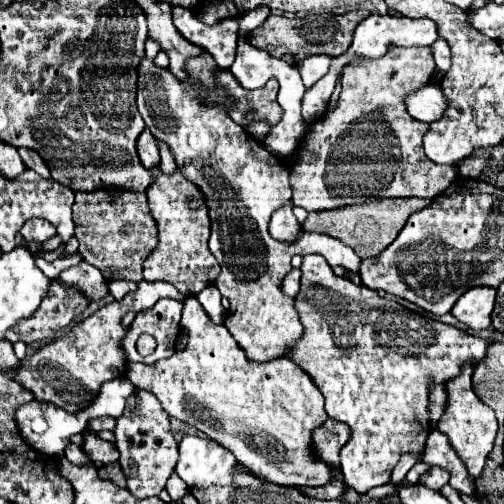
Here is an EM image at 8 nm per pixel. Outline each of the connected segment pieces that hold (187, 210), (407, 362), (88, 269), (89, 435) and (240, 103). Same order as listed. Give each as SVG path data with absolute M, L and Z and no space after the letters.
M151 167L149 171L153 175L153 183L147 189L147 199L149 199L153 219L157 221L159 245L147 257L147 261L143 263L143 279L145 281L169 281L183 295L197 295L199 291L203 291L203 287L209 287L219 277L219 263L207 247L207 241L209 241L209 235L211 235L211 219L207 215L207 203L201 195L201 191L195 187L195 183L187 181L185 175L177 173L177 171L181 171L179 167L171 175L165 175L161 171L161 167Z
M318 254L303 256L301 291L295 297L295 309L303 323L303 335L287 349L287 359L299 365L325 397L325 411L331 419L351 427L351 439L341 455L341 473L349 487L365 493L371 487L389 481L391 469L399 457L409 451L421 451L431 433L429 421L429 385L447 383L463 371L467 363L477 365L485 359L489 339L469 335L463 329L431 319L419 311L411 311L391 297L379 297L373 289L355 285L345 277L337 277Z
M86 261L70 267L67 275L61 275L59 281L67 287L79 287L93 301L101 301L109 295L108 282L101 271Z
M89 429L83 431L83 437L85 437L85 441L83 441L81 447L85 449L85 453L89 453L93 463L107 465L107 463L117 463L119 461L119 451L117 451L117 447L113 443L107 443L107 441L99 439Z
M221 71L217 79L219 85L237 99L237 105L229 111L229 117L241 127L247 127L247 123L253 119L267 119L273 125L281 119L283 111L277 103L279 83L275 83L275 79L269 79L265 87L259 87L255 91L243 89L229 71Z

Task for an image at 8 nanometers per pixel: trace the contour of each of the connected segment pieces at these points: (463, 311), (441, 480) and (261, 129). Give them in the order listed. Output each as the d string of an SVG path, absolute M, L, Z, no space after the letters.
M473 287L463 297L459 297L451 313L471 329L489 329L491 311L495 307L495 295L497 289L493 287Z
M435 465L435 467L431 467L431 471L427 471L427 473L419 479L419 483L421 483L421 485L427 485L429 489L437 489L437 491L439 491L439 489L449 481L449 477L451 477L449 471L445 471L445 469L441 469L441 467Z
M251 123L251 127L247 127L247 133L257 137L259 141L265 141L267 133L271 131L271 125L269 123Z

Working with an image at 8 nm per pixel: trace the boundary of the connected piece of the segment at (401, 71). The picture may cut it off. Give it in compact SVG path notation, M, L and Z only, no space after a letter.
M393 47L387 55L379 59L367 59L363 63L353 63L345 67L341 77L343 89L335 103L319 119L309 125L301 143L295 149L291 163L291 187L293 203L305 207L307 211L325 211L335 207L345 207L353 203L363 203L369 197L423 197L435 199L443 193L455 179L459 179L457 165L431 163L423 151L423 135L427 123L417 121L409 115L405 97L429 85L435 75L435 59L431 59L431 47Z

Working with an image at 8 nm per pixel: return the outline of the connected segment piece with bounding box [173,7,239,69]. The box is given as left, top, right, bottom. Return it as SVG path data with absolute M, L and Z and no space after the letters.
M173 7L173 23L185 39L209 51L221 69L229 69L235 59L235 47L239 39L237 19L221 19L219 23L207 25L201 23L199 15L195 15L195 9Z

